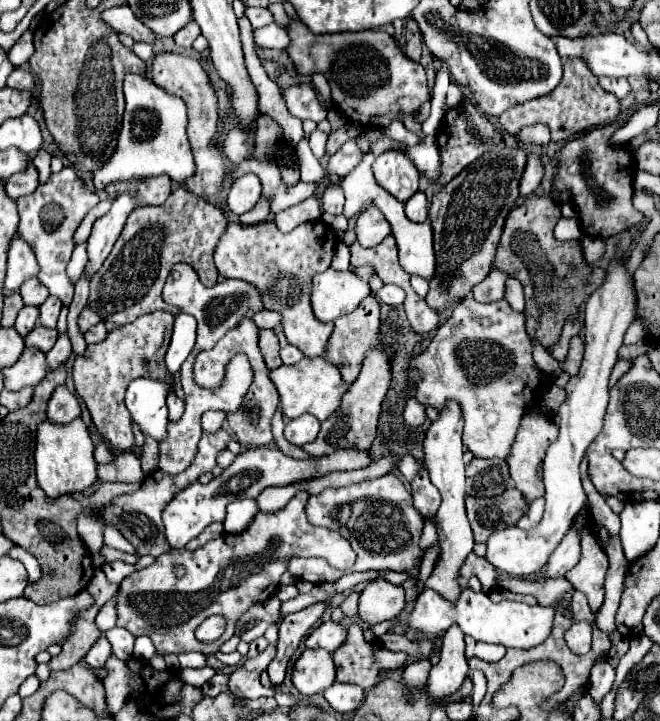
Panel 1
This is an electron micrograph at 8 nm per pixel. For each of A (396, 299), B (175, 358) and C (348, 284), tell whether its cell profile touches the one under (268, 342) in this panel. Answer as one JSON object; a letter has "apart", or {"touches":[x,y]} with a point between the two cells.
{"A":"apart","B":"apart","C":"apart"}

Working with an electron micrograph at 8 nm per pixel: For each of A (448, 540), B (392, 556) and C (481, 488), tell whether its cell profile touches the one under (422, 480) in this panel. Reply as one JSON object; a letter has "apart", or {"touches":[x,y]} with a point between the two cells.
{"A":{"touches":[435,487]},"B":{"touches":[415,506]},"C":"apart"}

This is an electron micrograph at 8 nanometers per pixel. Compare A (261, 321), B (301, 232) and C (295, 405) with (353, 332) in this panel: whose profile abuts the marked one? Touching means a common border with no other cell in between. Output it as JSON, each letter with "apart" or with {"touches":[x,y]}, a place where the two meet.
{"A":"apart","B":{"touches":[329,338]},"C":{"touches":[337,369]}}

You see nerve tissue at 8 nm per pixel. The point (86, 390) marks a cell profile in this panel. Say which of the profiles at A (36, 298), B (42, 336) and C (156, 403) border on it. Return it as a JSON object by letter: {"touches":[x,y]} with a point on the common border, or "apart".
{"A":"apart","B":"apart","C":{"touches":[136,379]}}

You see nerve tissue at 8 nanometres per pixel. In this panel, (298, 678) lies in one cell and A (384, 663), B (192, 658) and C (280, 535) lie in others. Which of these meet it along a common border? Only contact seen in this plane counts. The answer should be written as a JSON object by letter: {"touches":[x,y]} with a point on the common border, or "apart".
{"A":{"touches":[334,666]},"B":"apart","C":"apart"}

